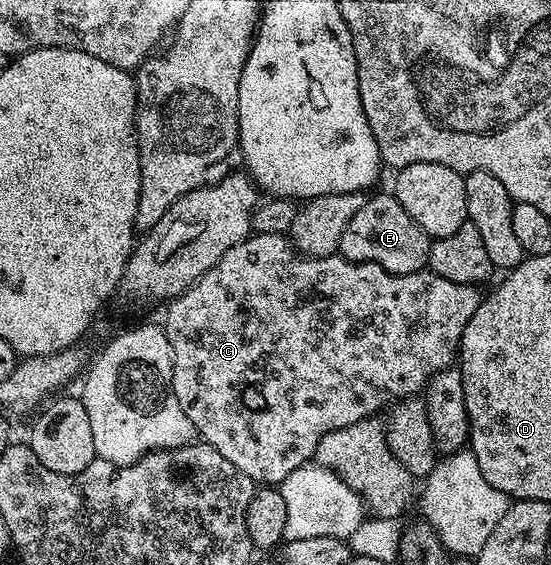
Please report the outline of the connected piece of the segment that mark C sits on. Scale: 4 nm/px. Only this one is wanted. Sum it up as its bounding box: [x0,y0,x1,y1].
[161,233,480,485]

